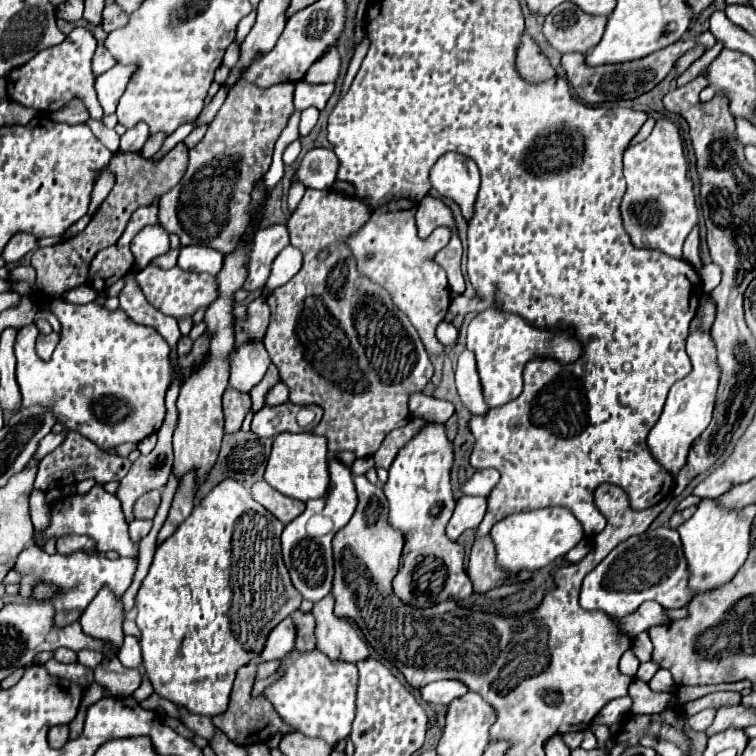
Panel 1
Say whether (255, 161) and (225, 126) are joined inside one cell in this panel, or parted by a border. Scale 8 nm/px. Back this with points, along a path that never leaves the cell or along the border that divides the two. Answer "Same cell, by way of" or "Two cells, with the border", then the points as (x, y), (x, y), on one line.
Same cell, by way of (232, 150)

